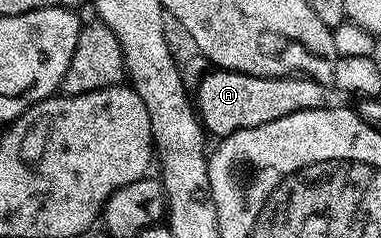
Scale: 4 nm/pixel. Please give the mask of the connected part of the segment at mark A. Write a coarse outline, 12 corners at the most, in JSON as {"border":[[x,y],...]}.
{"border":[[213,69],[195,88],[210,136],[324,107],[322,84]]}

